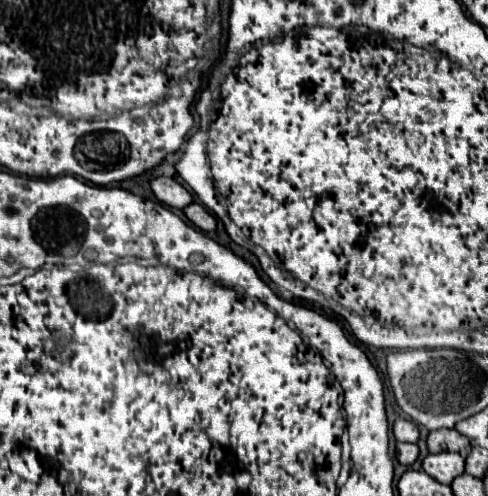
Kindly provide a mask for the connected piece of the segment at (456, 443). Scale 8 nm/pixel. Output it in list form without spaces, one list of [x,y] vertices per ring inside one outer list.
[[[434,430],[428,434],[430,452],[466,452],[470,440],[456,430]]]

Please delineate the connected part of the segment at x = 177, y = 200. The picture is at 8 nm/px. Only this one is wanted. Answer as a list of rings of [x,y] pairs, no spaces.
[[[166,176],[154,178],[150,182],[150,188],[152,188],[154,196],[166,206],[184,208],[184,206],[188,206],[192,202],[190,192],[182,184],[178,184],[174,178],[166,178]]]

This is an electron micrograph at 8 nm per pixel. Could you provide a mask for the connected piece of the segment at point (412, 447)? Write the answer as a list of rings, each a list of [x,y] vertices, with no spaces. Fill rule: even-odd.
[[[396,442],[396,454],[398,454],[398,462],[404,466],[412,466],[418,458],[418,446],[416,444],[402,444]]]

